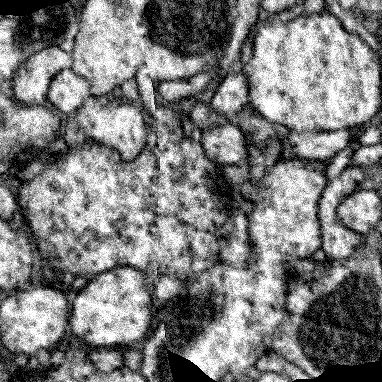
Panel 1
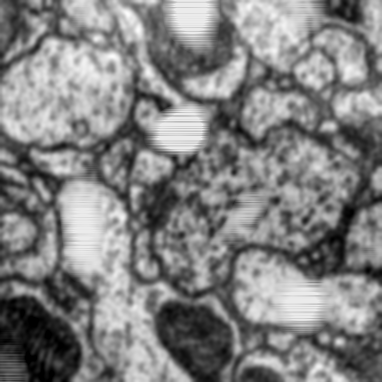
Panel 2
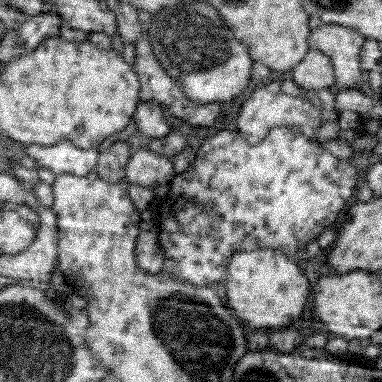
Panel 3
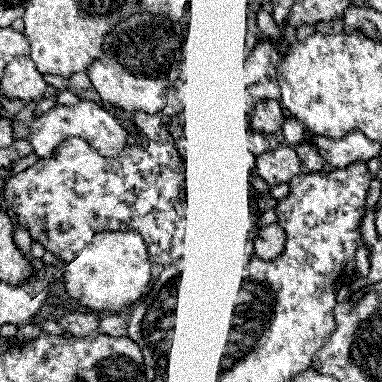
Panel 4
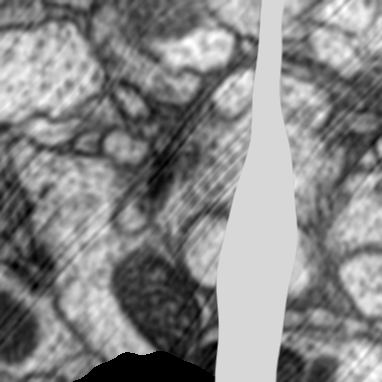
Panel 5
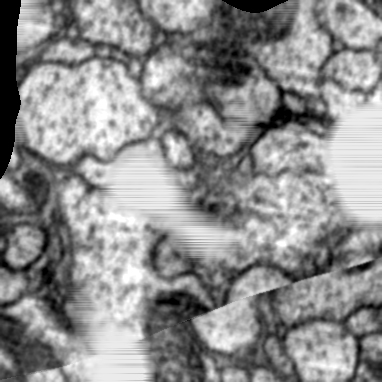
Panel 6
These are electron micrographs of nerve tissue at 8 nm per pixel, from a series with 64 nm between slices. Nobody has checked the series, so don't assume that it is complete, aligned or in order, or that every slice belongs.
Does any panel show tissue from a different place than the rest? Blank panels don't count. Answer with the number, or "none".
none

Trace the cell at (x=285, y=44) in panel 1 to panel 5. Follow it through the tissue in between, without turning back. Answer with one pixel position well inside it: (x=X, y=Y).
(x=53, y=69)

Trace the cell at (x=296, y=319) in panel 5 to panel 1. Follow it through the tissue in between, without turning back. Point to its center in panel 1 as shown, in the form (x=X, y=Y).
(x=133, y=359)

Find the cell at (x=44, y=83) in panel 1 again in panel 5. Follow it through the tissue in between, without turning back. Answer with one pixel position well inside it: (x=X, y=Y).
(x=352, y=14)

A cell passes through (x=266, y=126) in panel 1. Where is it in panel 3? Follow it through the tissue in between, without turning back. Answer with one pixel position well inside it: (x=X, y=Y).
(x=111, y=163)

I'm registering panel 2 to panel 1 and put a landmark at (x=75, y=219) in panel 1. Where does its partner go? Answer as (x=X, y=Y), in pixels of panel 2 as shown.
(x=309, y=199)

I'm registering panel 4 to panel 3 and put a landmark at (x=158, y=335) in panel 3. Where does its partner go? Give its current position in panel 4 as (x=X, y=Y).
(x=263, y=327)

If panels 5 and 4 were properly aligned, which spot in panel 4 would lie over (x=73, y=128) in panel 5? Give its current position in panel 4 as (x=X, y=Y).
(x=320, y=147)

